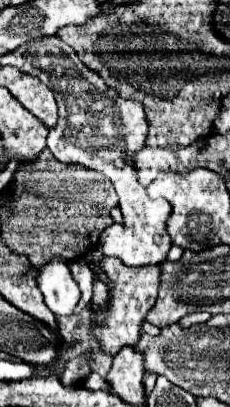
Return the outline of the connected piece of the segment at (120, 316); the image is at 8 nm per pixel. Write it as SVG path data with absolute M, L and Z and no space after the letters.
M102 257L98 263L98 269L106 275L106 279L112 283L108 289L108 307L106 311L92 311L90 323L94 327L94 337L98 339L100 351L108 355L116 355L118 349L126 345L136 345L140 337L140 325L146 319L146 313L154 307L158 285L160 285L160 267L158 265L146 265L146 267L128 267L116 257Z

